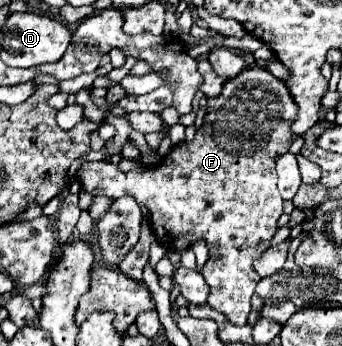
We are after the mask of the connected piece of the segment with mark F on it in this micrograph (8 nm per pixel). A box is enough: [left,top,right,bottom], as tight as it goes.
[75,66,297,326]

